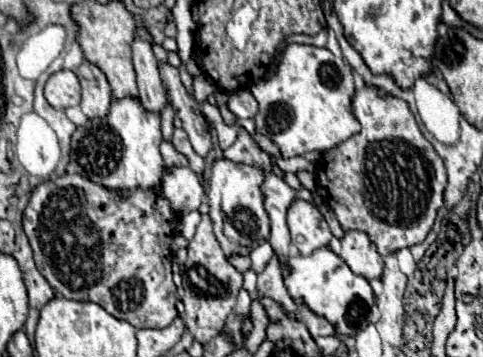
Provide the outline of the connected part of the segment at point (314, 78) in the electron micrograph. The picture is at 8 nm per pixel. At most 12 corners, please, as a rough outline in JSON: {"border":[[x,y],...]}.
{"border":[[290,43],[252,85],[254,121],[284,157],[360,131],[352,71]]}

